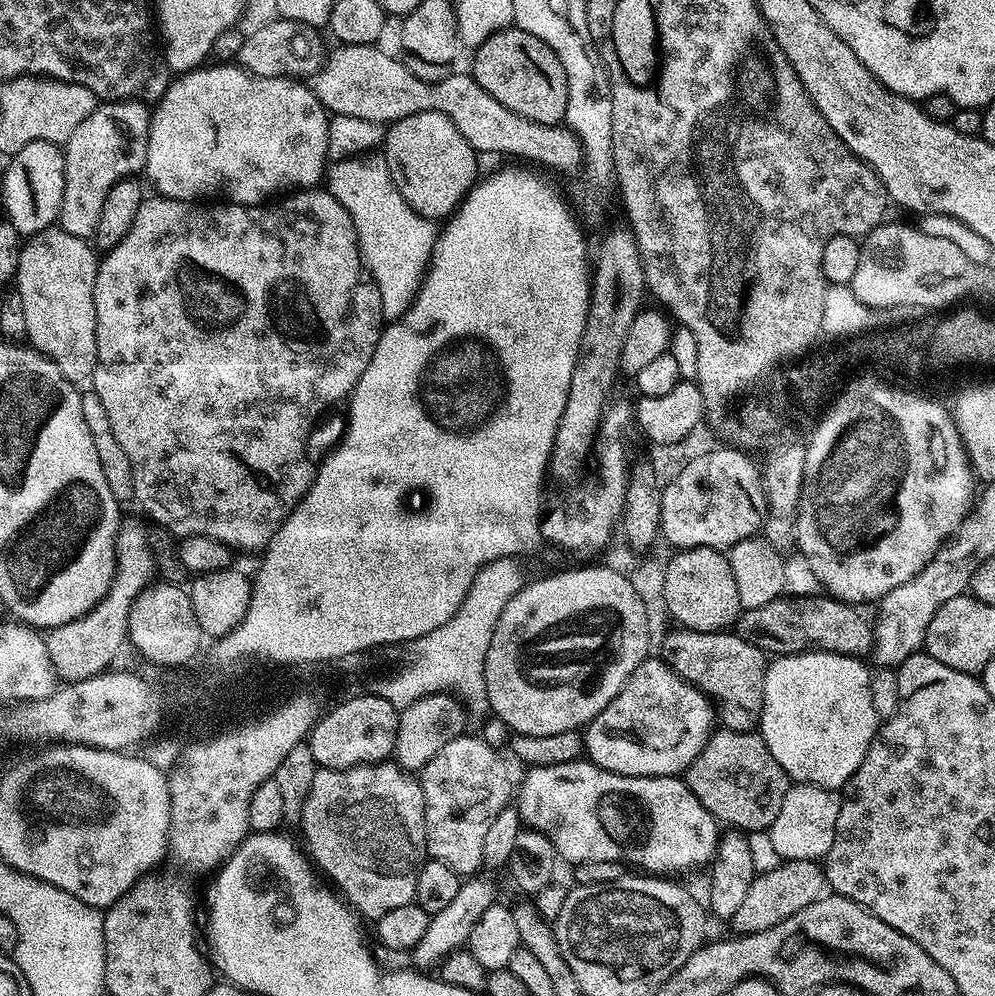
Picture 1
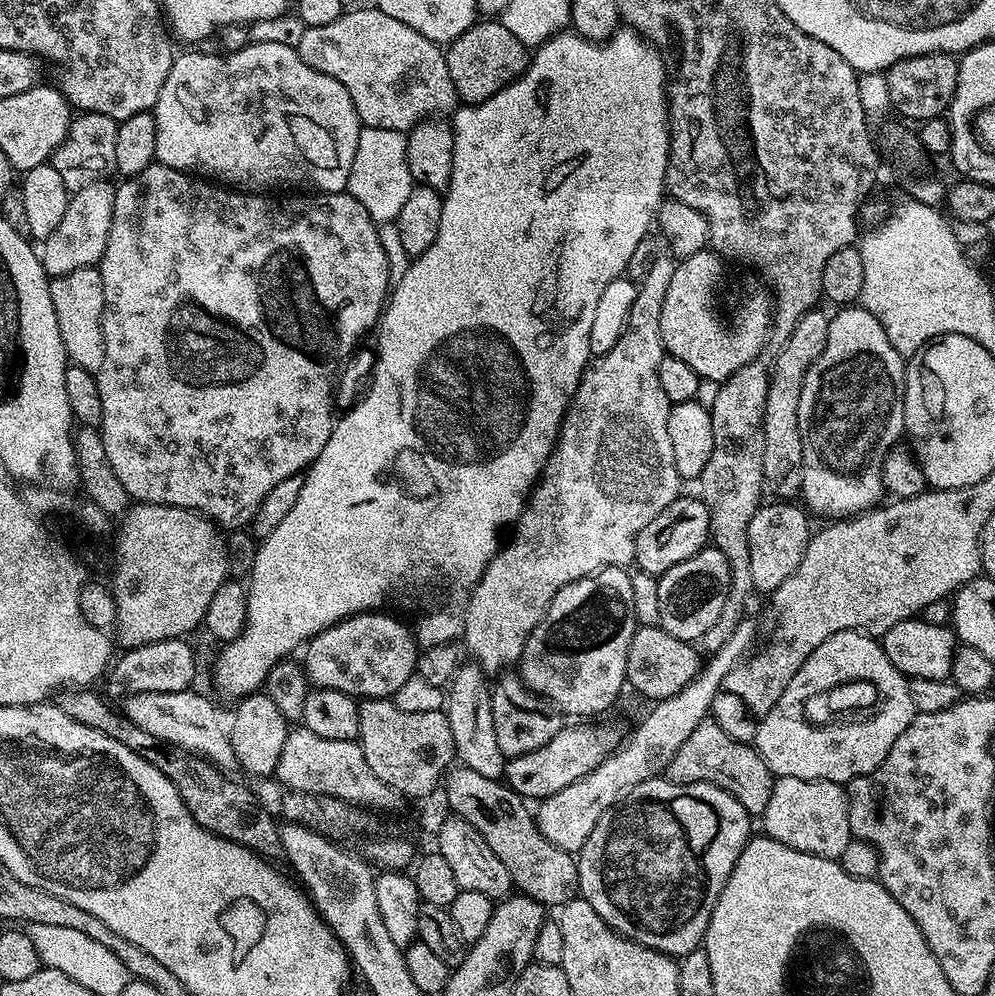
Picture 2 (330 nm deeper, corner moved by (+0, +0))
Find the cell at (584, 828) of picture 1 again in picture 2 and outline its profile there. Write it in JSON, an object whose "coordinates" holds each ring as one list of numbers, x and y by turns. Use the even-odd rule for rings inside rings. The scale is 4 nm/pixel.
{"coordinates":[[653,778,642,782,638,786,629,788,626,795,617,800,612,807,598,818,598,826,590,830,590,838,580,848,575,857,578,870,579,895,599,914,614,931,629,940,635,940,638,944,644,944,647,948,653,948,664,952,667,956,679,958,692,952,695,948,701,947,705,934,708,932,708,923,712,917,714,906,742,854,742,850,748,845,750,833,753,831,753,821,750,819,747,810,732,797,726,790,722,790,713,784,675,784,666,778]]}

